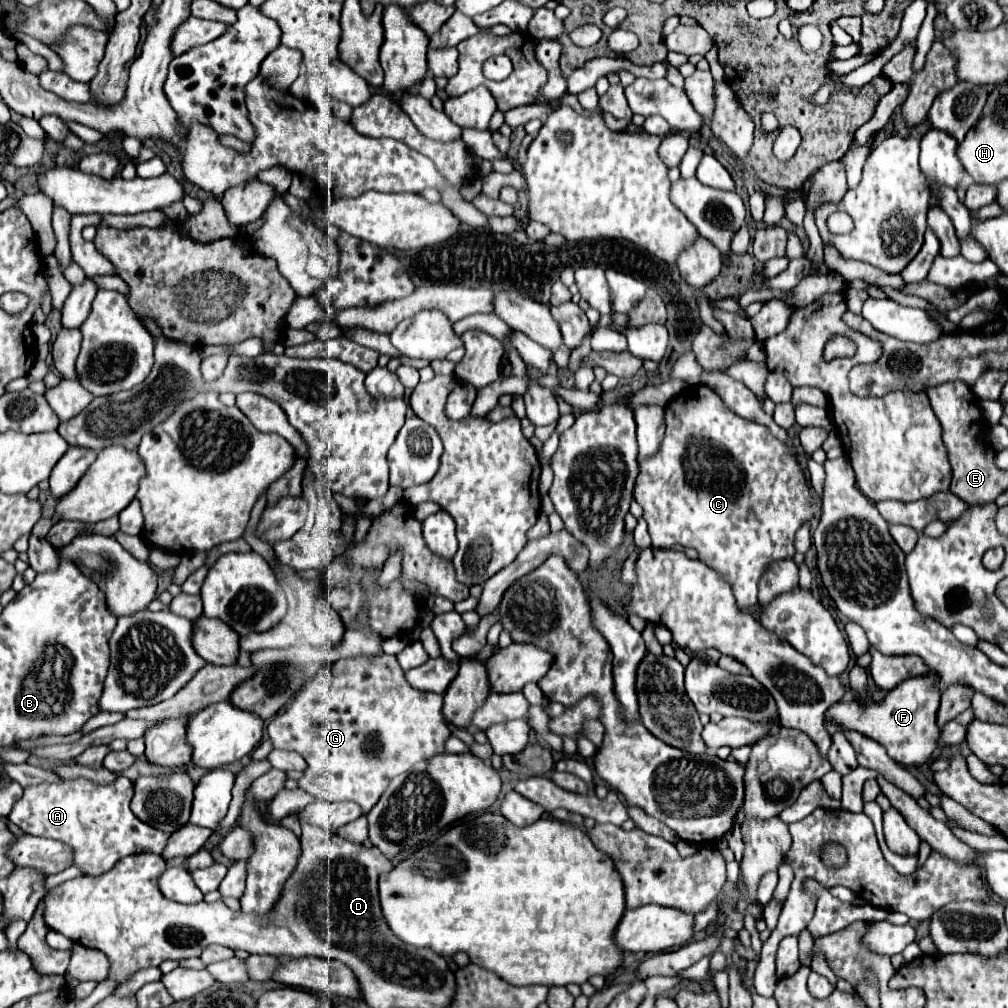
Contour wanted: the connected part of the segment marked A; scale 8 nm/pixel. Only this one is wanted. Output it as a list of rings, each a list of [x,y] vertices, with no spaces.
[[[119,776],[113,784],[109,786],[97,786],[85,778],[79,780],[63,780],[59,784],[39,784],[39,786],[29,786],[25,788],[25,794],[17,804],[13,806],[13,812],[9,814],[9,820],[17,824],[23,832],[31,832],[33,836],[43,836],[43,838],[53,838],[59,840],[75,850],[75,866],[83,868],[89,876],[99,876],[105,874],[107,870],[113,868],[117,860],[129,854],[139,854],[139,852],[153,852],[161,854],[169,836],[167,832],[159,832],[157,828],[151,828],[149,824],[143,824],[129,808],[133,796],[133,782],[125,776]]]

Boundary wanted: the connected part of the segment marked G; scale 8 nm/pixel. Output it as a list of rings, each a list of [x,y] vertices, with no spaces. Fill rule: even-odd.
[[[357,656],[351,660],[337,660],[317,678],[305,680],[291,706],[269,722],[267,732],[275,748],[295,750],[307,760],[307,774],[299,780],[299,788],[327,802],[355,802],[363,808],[363,814],[367,814],[397,774],[407,772],[415,762],[445,752],[445,742],[451,732],[443,722],[441,706],[443,694],[419,692],[407,684],[405,672],[399,668],[395,656]]]

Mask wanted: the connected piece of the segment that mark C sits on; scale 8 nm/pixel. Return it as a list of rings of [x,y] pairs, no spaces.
[[[705,384],[687,386],[681,394],[677,394],[665,406],[665,420],[667,420],[667,430],[665,430],[663,444],[661,444],[659,452],[655,456],[651,456],[651,460],[641,460],[639,462],[639,476],[637,476],[635,490],[633,490],[633,498],[637,500],[637,504],[645,512],[643,518],[649,524],[649,534],[651,534],[653,546],[655,548],[671,548],[675,544],[681,544],[685,548],[687,546],[695,548],[697,554],[699,554],[699,560],[703,564],[709,564],[711,568],[715,568],[723,576],[723,580],[727,580],[727,584],[733,584],[731,588],[735,592],[735,600],[737,600],[739,608],[741,610],[753,610],[757,606],[757,590],[759,590],[757,584],[759,584],[759,578],[761,578],[763,570],[767,568],[767,564],[775,562],[775,560],[783,560],[783,558],[793,558],[793,554],[795,554],[793,540],[795,540],[797,528],[807,520],[811,520],[811,522],[817,520],[817,500],[815,500],[815,496],[811,494],[811,490],[809,490],[809,486],[805,482],[803,470],[801,470],[801,466],[797,462],[797,456],[785,444],[775,440],[773,434],[767,430],[767,426],[755,424],[751,420],[743,420],[741,416],[735,416],[727,408],[727,404],[723,404],[723,400],[719,400],[719,396],[715,396],[715,392],[711,392],[711,388],[707,388]]]

